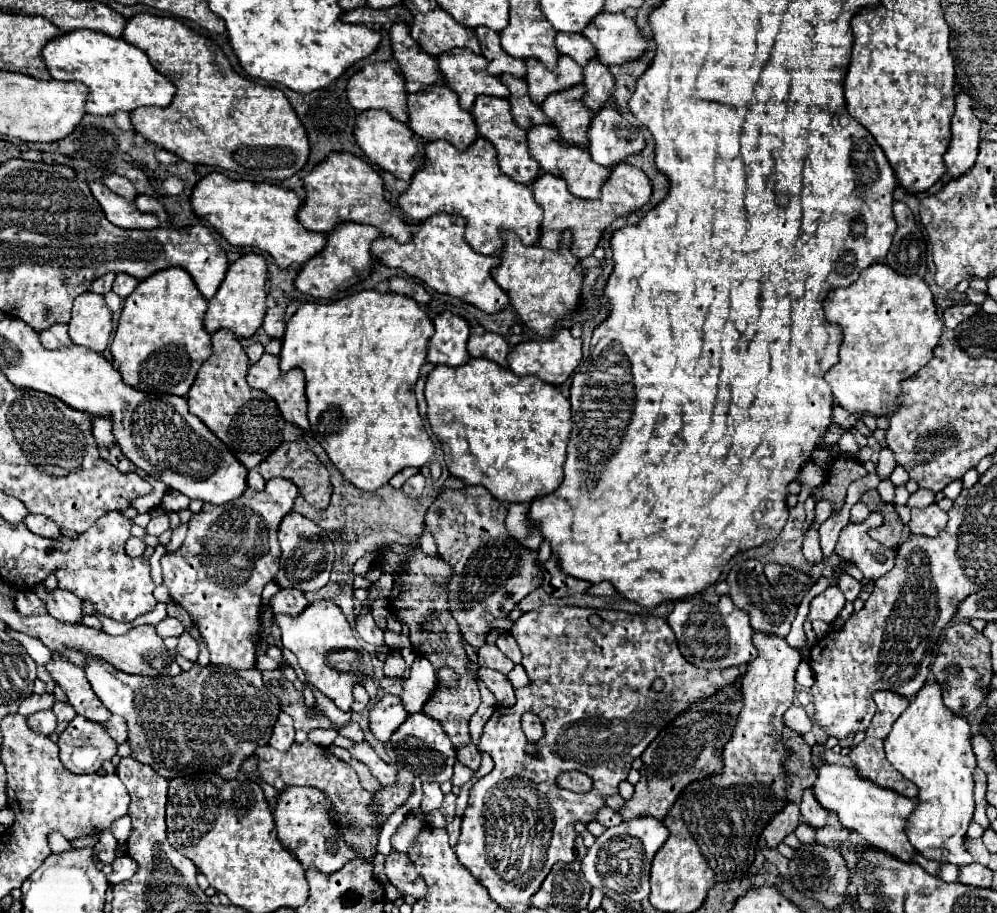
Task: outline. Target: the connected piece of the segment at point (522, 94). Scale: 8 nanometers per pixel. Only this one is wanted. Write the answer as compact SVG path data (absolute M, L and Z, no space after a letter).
M503 74L501 82L511 90L509 104L511 104L511 110L513 110L513 118L521 128L529 130L533 126L551 124L549 116L545 116L541 106L537 106L537 104L533 104L533 100L529 100L527 84L525 84L523 78L517 78L517 76L511 76L511 74Z

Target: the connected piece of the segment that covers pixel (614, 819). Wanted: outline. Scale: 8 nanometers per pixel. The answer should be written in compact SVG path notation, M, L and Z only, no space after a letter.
M601 808L601 812L595 816L595 820L597 820L597 822L601 822L605 828L609 828L609 826L619 824L619 822L621 822L621 816L611 814L611 808Z

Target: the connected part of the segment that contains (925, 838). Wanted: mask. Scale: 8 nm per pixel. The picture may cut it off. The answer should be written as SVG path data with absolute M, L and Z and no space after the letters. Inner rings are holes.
M939 684L923 686L911 698L909 708L895 720L885 738L885 754L893 768L919 788L919 804L907 818L907 838L927 860L971 864L965 850L965 832L973 820L973 768L977 766L971 750L971 728L965 718L945 708Z

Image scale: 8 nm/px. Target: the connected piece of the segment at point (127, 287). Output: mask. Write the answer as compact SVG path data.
M117 274L115 282L113 282L113 292L117 296L121 296L121 298L127 298L135 290L135 286L137 286L137 280L133 276L129 276L129 274Z

